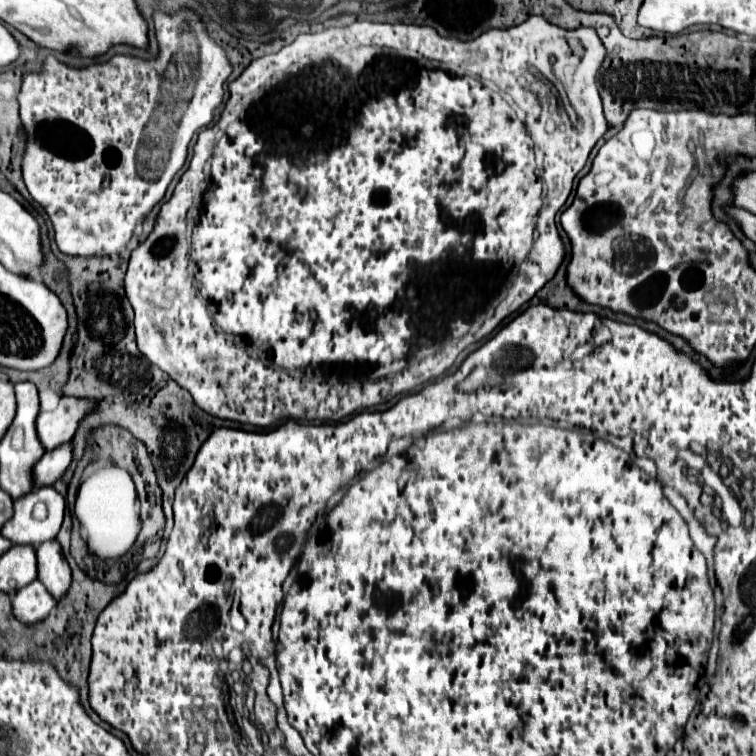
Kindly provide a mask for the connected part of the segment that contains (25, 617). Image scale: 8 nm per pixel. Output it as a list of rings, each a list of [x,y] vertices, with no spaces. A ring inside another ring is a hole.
[[[34,580],[14,594],[12,606],[14,606],[14,616],[18,620],[32,624],[46,618],[46,614],[50,614],[50,610],[56,606],[56,600],[42,586],[40,580]]]

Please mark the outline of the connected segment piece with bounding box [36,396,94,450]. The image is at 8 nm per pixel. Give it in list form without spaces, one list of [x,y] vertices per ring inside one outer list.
[[[62,396],[56,410],[40,412],[36,420],[36,430],[42,446],[46,450],[54,450],[54,446],[62,446],[62,442],[70,442],[78,422],[92,408],[94,408],[92,400]]]

